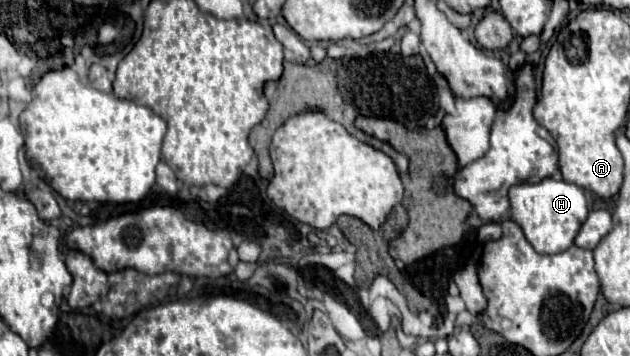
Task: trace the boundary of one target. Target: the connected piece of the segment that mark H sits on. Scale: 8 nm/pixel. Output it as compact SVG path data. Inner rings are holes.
M545 178L537 184L515 184L509 188L511 220L515 220L525 238L539 254L557 254L573 244L583 220L587 218L587 200L577 184L569 184L555 178Z

